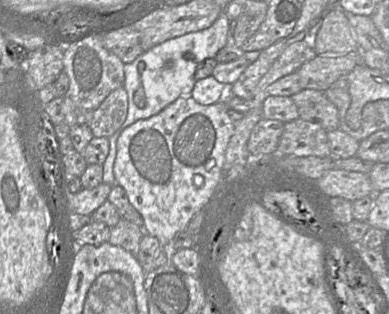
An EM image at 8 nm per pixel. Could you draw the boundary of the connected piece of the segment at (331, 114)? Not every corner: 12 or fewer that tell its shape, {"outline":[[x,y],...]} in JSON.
{"outline":[[325,91],[291,96],[303,120],[339,129],[339,112]]}

